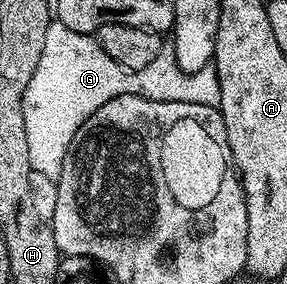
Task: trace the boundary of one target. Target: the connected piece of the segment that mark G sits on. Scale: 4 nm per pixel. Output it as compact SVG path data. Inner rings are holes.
M52 19L46 31L42 57L24 93L26 138L32 172L53 179L59 177L62 159L66 159L70 139L74 139L78 127L82 127L82 123L86 123L86 119L102 107L102 103L110 103L110 99L127 93L155 101L219 106L220 80L212 65L193 73L182 71L176 66L176 56L168 47L147 67L124 69L117 61L110 59L106 51L102 51L95 36L70 31L70 27Z

